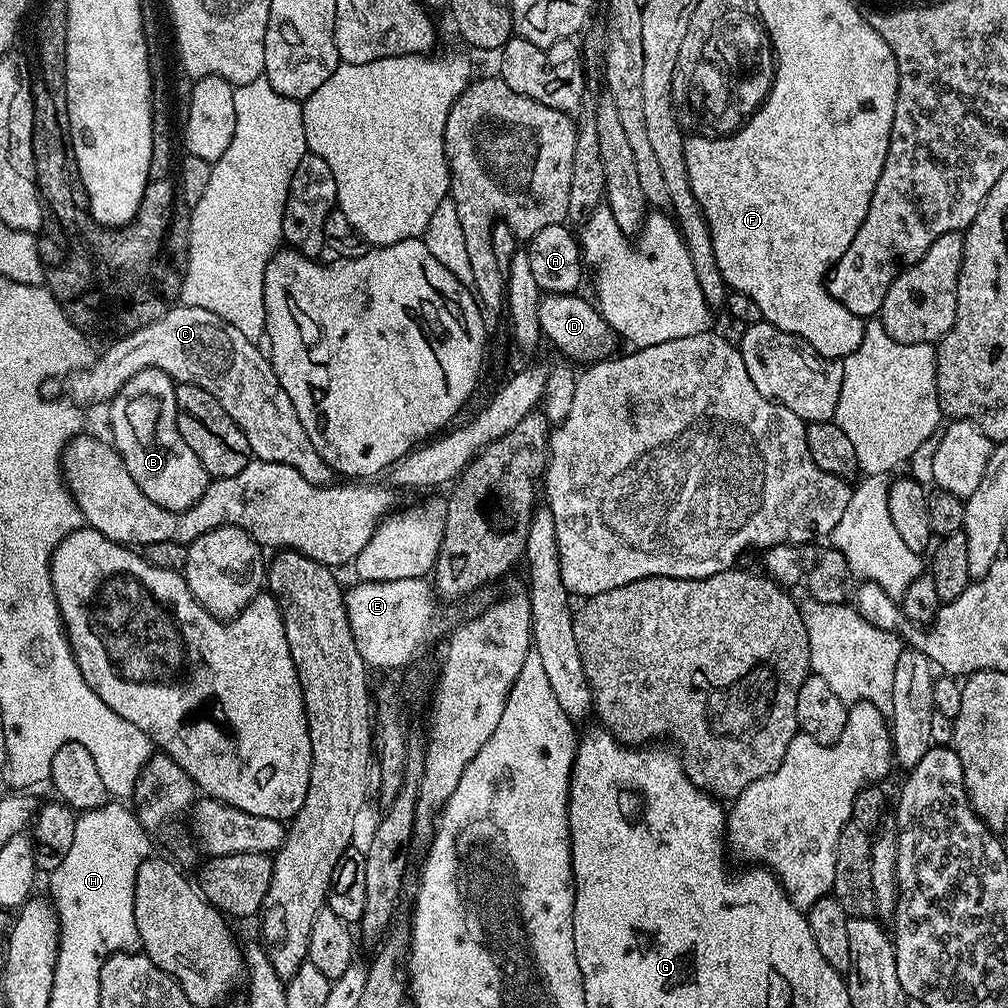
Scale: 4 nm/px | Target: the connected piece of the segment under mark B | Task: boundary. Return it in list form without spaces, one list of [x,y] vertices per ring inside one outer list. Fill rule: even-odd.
[[[147,368],[121,386],[106,411],[112,427],[111,443],[123,458],[126,470],[130,470],[130,478],[138,482],[138,490],[162,510],[184,512],[206,494],[210,477],[178,430],[177,387],[176,381],[162,370]]]

